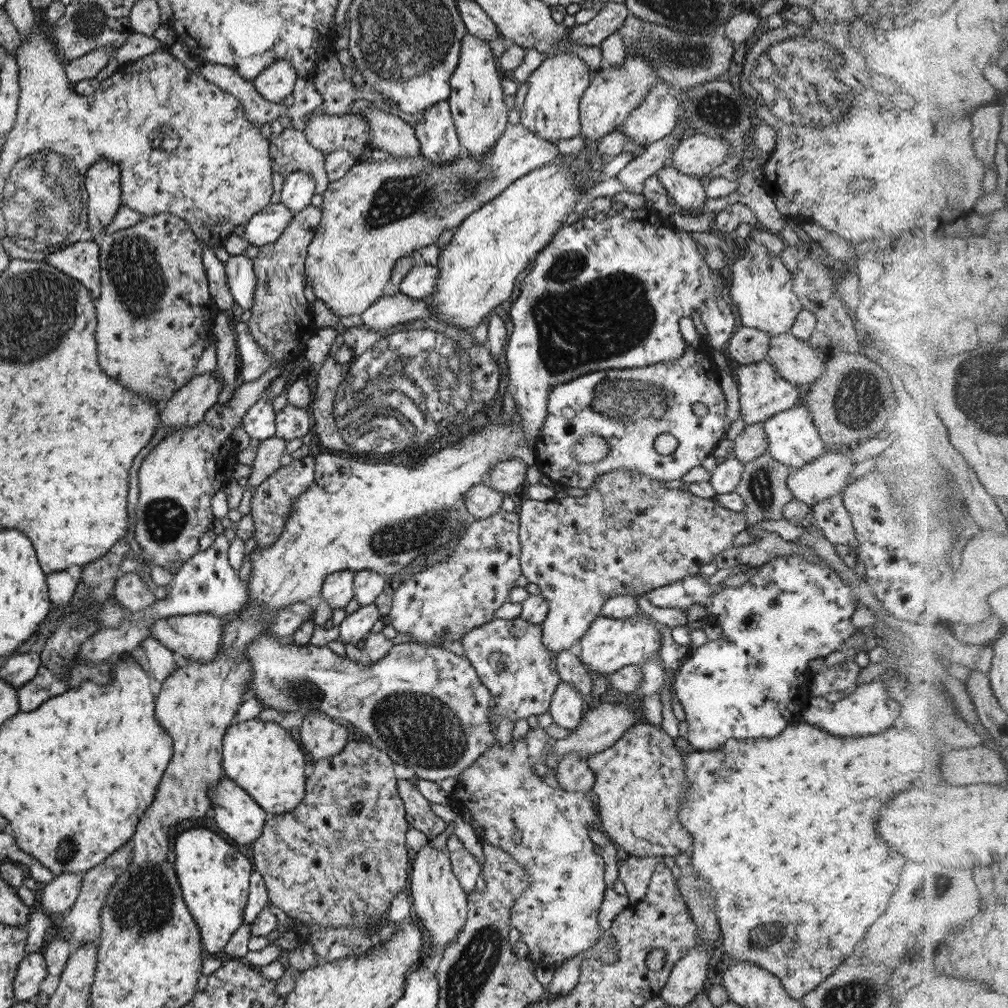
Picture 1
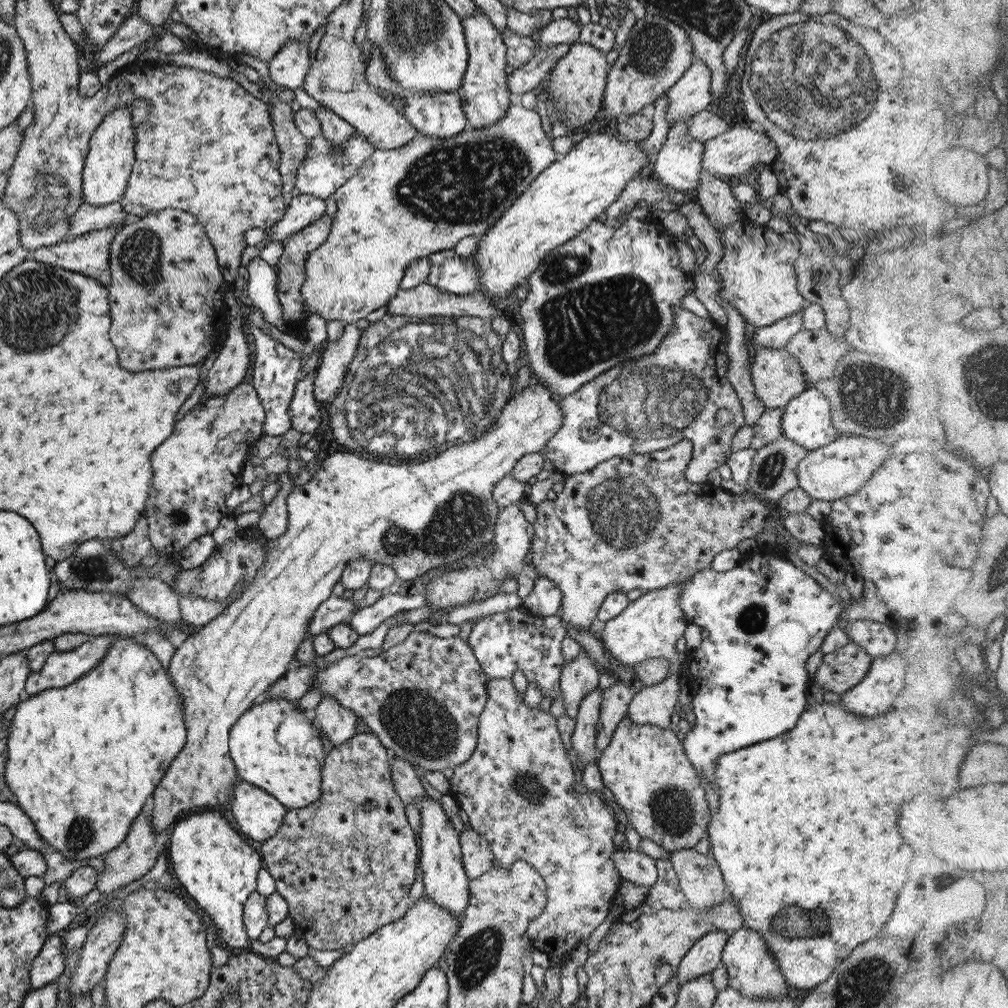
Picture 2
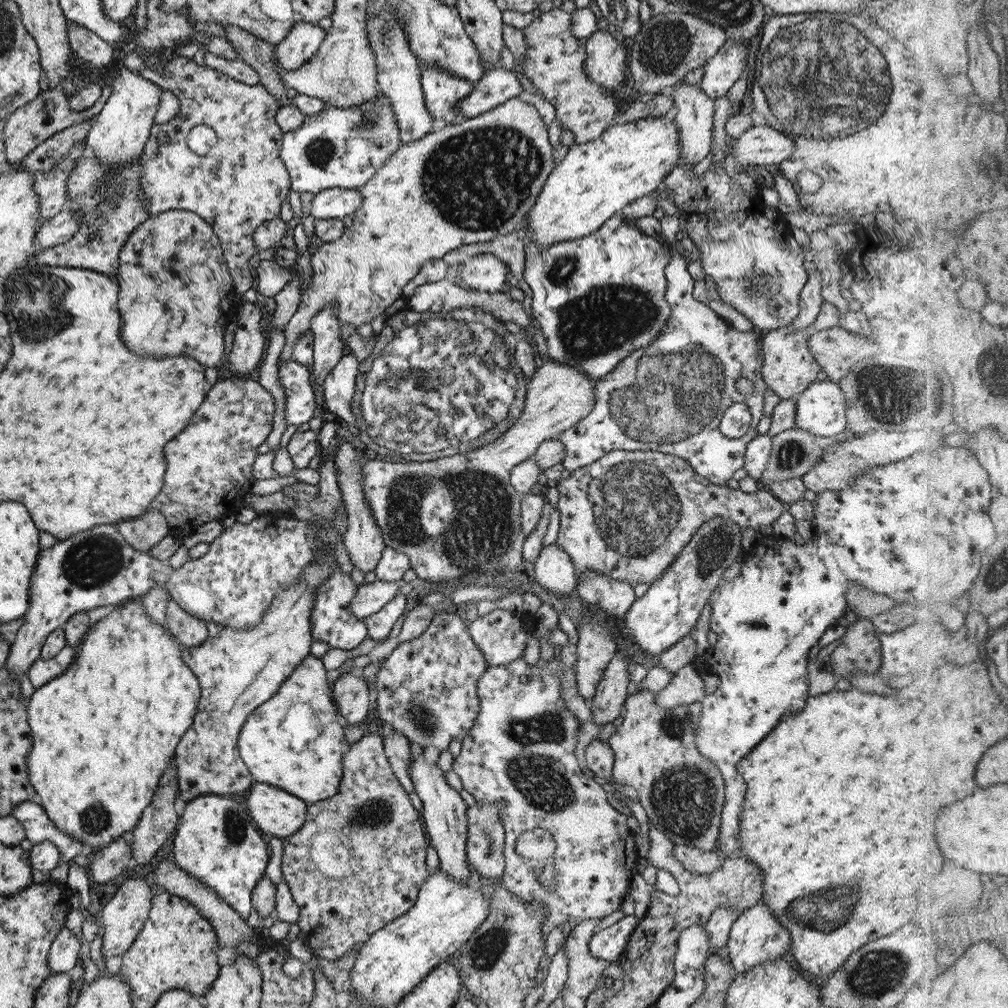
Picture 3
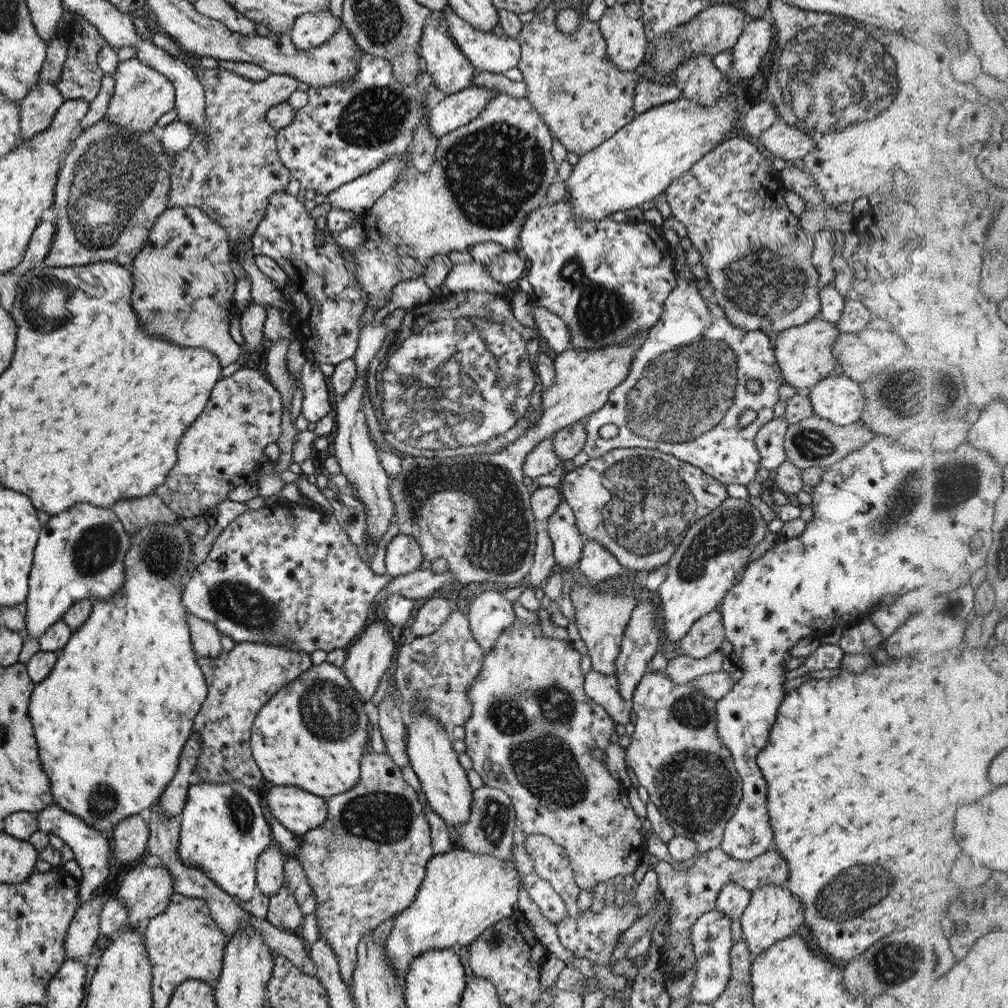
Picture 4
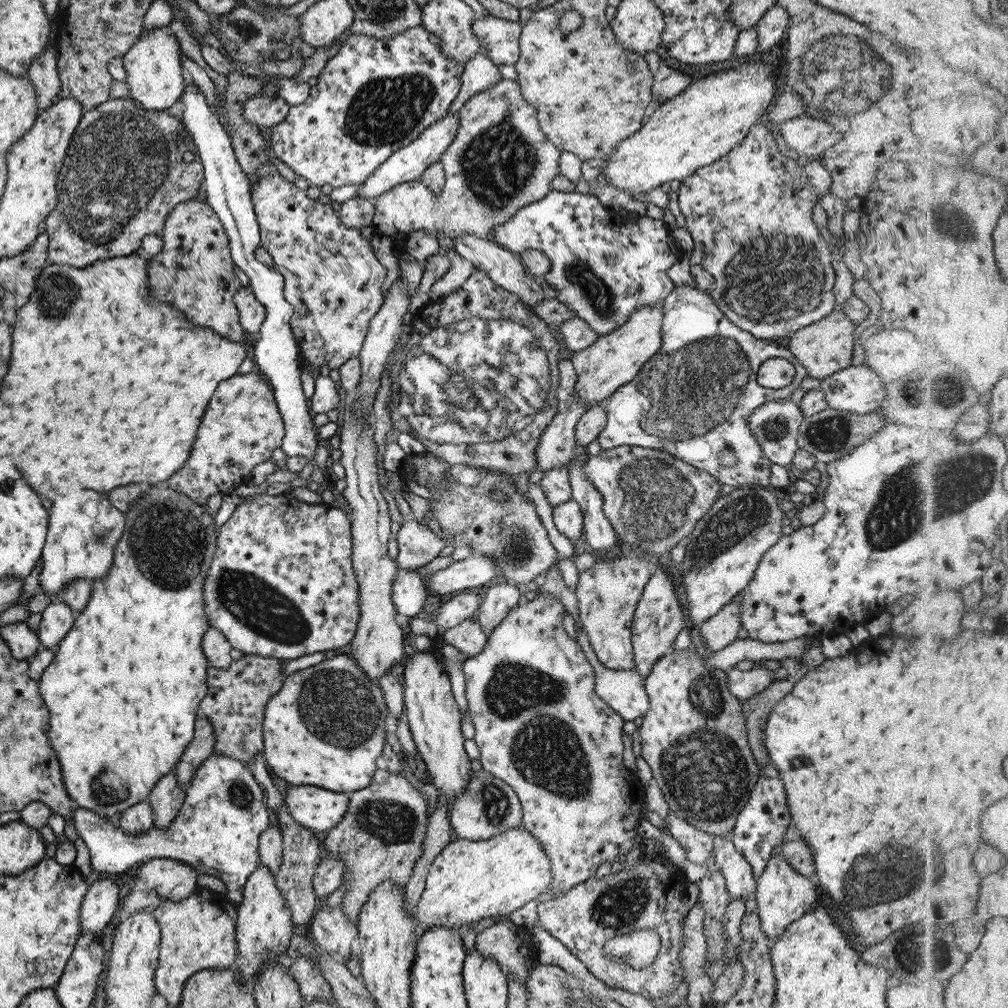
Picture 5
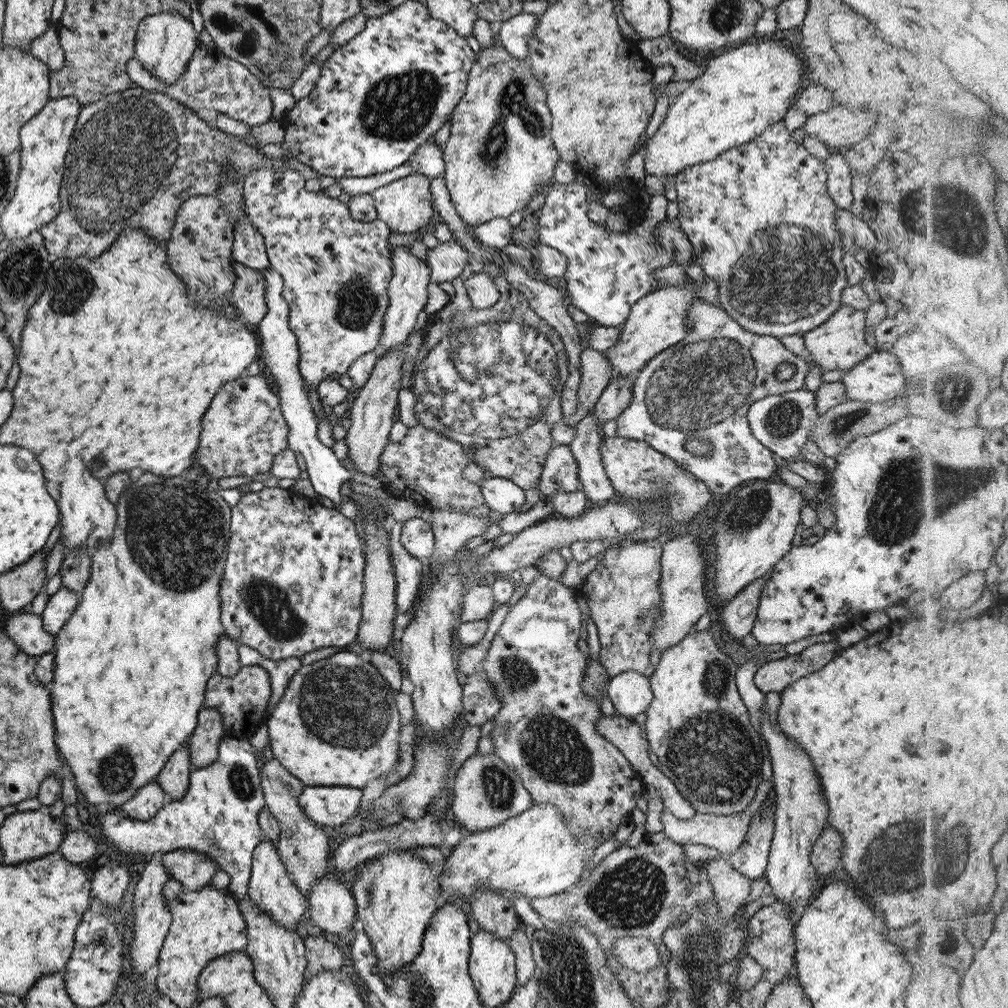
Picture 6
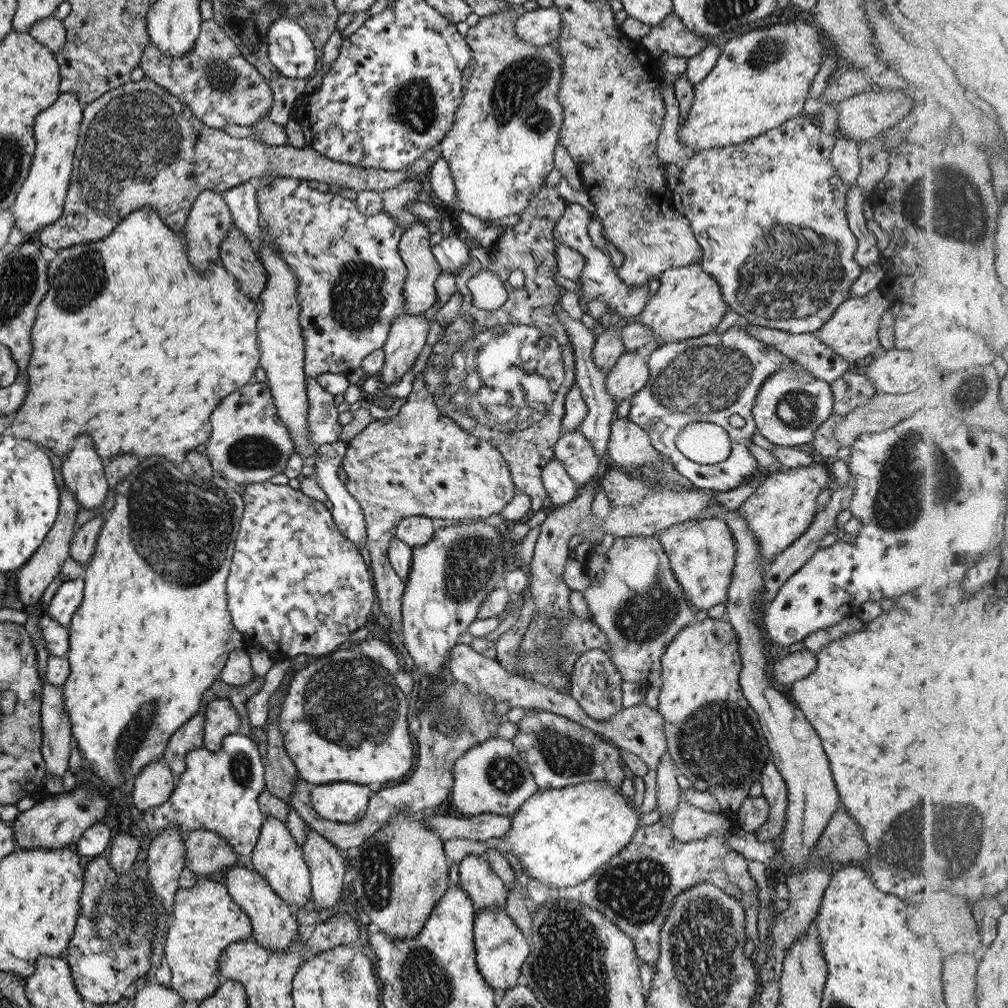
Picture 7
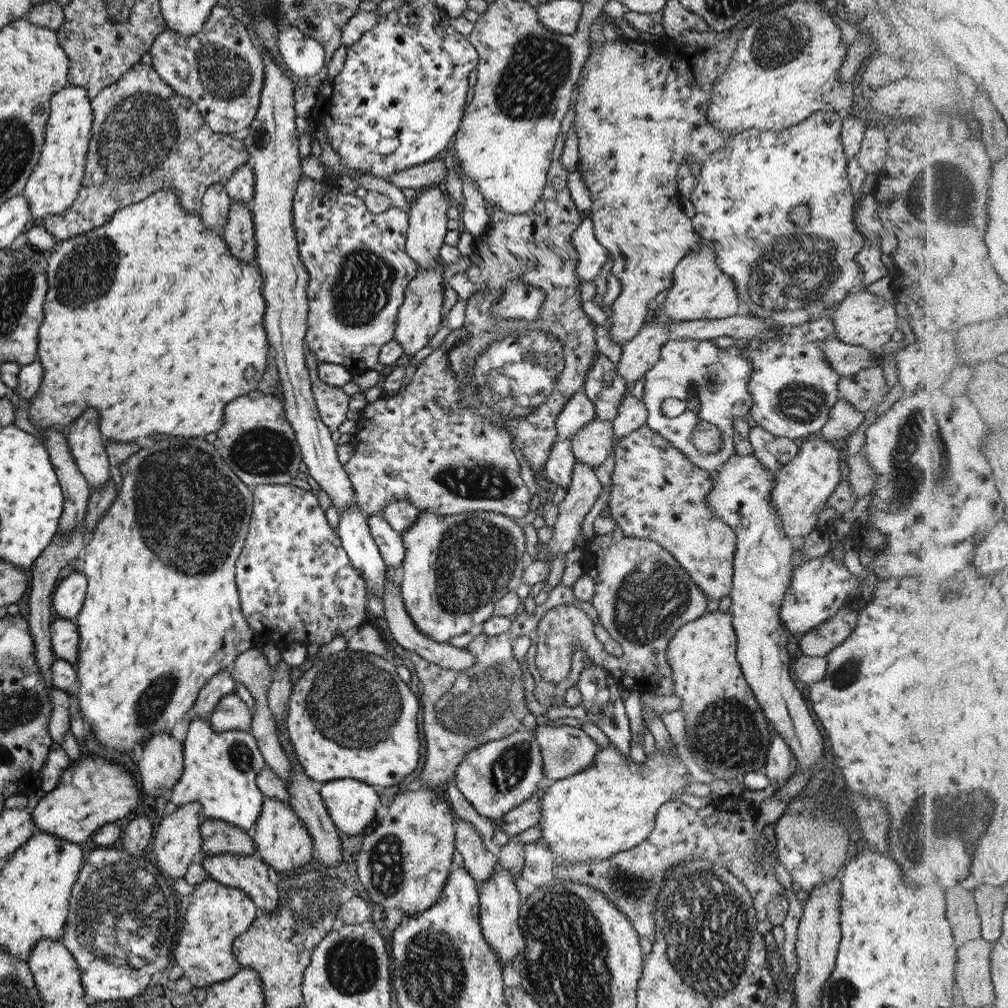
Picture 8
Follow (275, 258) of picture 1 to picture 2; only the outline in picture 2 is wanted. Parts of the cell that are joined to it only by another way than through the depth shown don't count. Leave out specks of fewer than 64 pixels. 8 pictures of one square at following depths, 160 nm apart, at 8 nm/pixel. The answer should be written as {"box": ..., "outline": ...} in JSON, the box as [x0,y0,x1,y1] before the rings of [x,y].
{"box":[272,214,331,334],"outline":[[[324,214],[319,220],[305,225],[305,228],[292,233],[287,243],[283,243],[283,253],[279,261],[272,266],[277,275],[276,295],[281,303],[283,318],[288,326],[289,334],[296,334],[299,329],[306,329],[304,326],[305,318],[304,304],[300,295],[300,286],[304,281],[304,260],[305,257],[315,250],[320,244],[325,242],[330,231],[331,219]]]}

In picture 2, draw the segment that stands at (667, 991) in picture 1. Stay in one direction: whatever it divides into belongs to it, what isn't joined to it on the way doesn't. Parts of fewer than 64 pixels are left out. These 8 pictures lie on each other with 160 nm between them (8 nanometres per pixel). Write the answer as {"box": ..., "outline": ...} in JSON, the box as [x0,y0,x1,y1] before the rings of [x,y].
{"box":[675,929,728,986],"outline":[[[728,929],[706,932],[698,938],[697,943],[691,945],[676,969],[675,976],[680,986],[703,973],[710,973],[720,964],[728,935]]]}

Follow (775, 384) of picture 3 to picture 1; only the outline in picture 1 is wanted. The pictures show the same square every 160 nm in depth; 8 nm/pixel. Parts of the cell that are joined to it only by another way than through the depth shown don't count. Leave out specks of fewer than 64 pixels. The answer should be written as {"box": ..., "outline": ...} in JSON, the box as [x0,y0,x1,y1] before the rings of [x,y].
{"box":[735,360,799,426],"outline":[[[764,360],[745,364],[737,368],[735,374],[737,380],[738,402],[739,402],[739,416],[743,420],[743,426],[751,426],[759,422],[767,421],[771,416],[788,410],[797,404],[799,396],[797,386],[783,380],[769,362]]]}

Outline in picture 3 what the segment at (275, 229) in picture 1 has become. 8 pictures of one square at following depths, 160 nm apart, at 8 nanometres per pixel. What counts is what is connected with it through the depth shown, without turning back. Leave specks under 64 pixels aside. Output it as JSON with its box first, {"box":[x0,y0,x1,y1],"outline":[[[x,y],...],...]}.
{"box":[307,188,362,221],"outline":[[[330,188],[313,195],[307,214],[313,216],[315,221],[328,218],[342,219],[361,206],[362,196],[357,188]]]}

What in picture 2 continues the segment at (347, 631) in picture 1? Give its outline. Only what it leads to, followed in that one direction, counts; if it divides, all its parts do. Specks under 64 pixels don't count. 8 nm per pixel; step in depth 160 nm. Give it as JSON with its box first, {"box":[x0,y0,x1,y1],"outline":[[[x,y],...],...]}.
{"box":[348,591,427,636],"outline":[[[386,591],[371,606],[355,611],[348,625],[358,636],[363,636],[376,630],[381,623],[385,623],[385,620],[397,615],[400,611],[423,607],[427,603],[426,600],[427,597],[423,592],[408,595],[403,591]]]}

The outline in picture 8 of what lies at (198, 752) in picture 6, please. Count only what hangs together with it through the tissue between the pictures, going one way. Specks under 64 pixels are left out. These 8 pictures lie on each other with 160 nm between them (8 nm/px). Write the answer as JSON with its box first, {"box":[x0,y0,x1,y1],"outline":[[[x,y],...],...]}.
{"box":[207,693,252,732],"outline":[[[231,693],[217,701],[207,720],[215,732],[227,729],[239,729],[245,732],[250,727],[252,714],[239,695]]]}

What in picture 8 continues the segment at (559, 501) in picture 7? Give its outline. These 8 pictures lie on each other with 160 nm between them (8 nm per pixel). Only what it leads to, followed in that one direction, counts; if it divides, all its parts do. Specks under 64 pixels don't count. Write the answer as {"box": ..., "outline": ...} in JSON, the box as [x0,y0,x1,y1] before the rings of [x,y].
{"box":[544,438,576,490],"outline":[[[569,438],[554,442],[544,464],[544,478],[565,490],[569,487],[572,468],[576,461],[571,449]]]}

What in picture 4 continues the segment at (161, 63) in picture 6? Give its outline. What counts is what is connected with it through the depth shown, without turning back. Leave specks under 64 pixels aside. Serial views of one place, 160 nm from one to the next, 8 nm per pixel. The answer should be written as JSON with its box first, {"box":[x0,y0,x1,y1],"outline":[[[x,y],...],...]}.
{"box":[103,58,174,132],"outline":[[[135,58],[118,62],[114,78],[114,91],[109,104],[105,109],[103,119],[106,119],[123,132],[137,132],[152,130],[156,120],[165,112],[174,108],[174,88],[172,82],[167,80],[160,72],[147,66]]]}

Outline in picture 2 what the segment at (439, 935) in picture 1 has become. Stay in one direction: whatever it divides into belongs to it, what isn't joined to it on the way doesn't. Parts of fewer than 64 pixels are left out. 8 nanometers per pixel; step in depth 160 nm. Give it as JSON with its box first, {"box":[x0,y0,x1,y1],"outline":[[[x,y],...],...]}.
{"box":[417,795,469,916],"outline":[[[425,795],[418,802],[420,814],[420,828],[417,834],[418,854],[417,866],[423,872],[423,893],[431,902],[441,906],[442,909],[462,916],[469,900],[469,879],[461,866],[461,846],[457,832],[453,830],[453,824],[445,815],[441,803]]]}

